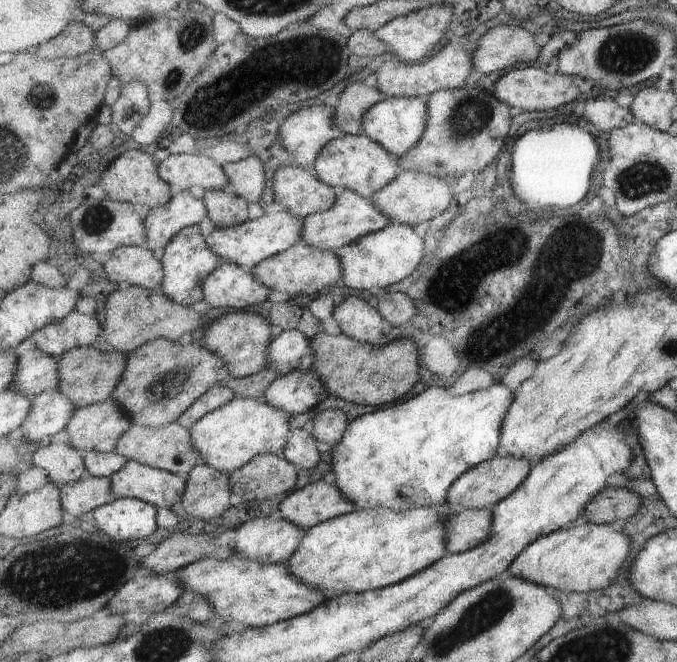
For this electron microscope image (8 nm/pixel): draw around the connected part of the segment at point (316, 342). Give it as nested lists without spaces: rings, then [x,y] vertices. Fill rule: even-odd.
[[[319,333],[310,342],[315,351],[313,370],[320,374],[329,392],[343,400],[363,405],[383,406],[385,402],[395,402],[409,394],[409,390],[419,382],[422,370],[419,346],[405,339],[390,341],[384,347],[376,347],[342,333],[329,335]]]

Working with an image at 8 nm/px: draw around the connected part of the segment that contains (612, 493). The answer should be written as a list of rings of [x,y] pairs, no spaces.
[[[623,487],[601,489],[581,514],[581,521],[607,525],[631,518],[640,505],[640,498]]]

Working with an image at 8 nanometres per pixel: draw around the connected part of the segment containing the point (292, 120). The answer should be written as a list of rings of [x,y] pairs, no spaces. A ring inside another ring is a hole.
[[[305,107],[290,114],[280,126],[280,140],[293,155],[295,165],[314,166],[331,141],[346,134],[336,122],[335,108]]]

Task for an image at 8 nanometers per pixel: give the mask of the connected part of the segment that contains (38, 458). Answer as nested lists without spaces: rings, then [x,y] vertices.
[[[67,443],[37,449],[33,454],[33,463],[46,470],[50,480],[59,487],[86,477],[84,458],[79,450]]]

